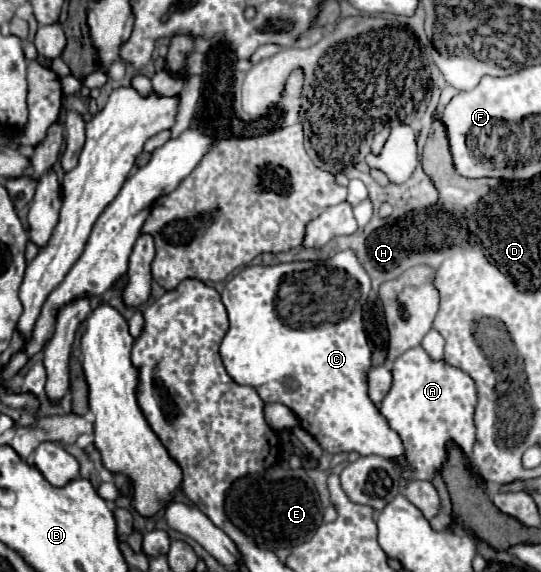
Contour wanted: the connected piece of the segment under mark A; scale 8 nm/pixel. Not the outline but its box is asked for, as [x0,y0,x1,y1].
[380,346,478,480]

